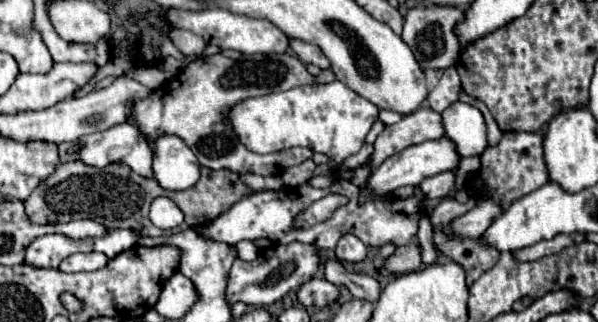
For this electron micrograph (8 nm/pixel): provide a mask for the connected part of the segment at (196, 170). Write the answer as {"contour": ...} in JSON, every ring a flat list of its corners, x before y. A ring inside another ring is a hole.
{"contour":[[160,135,152,141,154,177,164,189,192,187,200,177,200,163,192,149,176,135]]}

